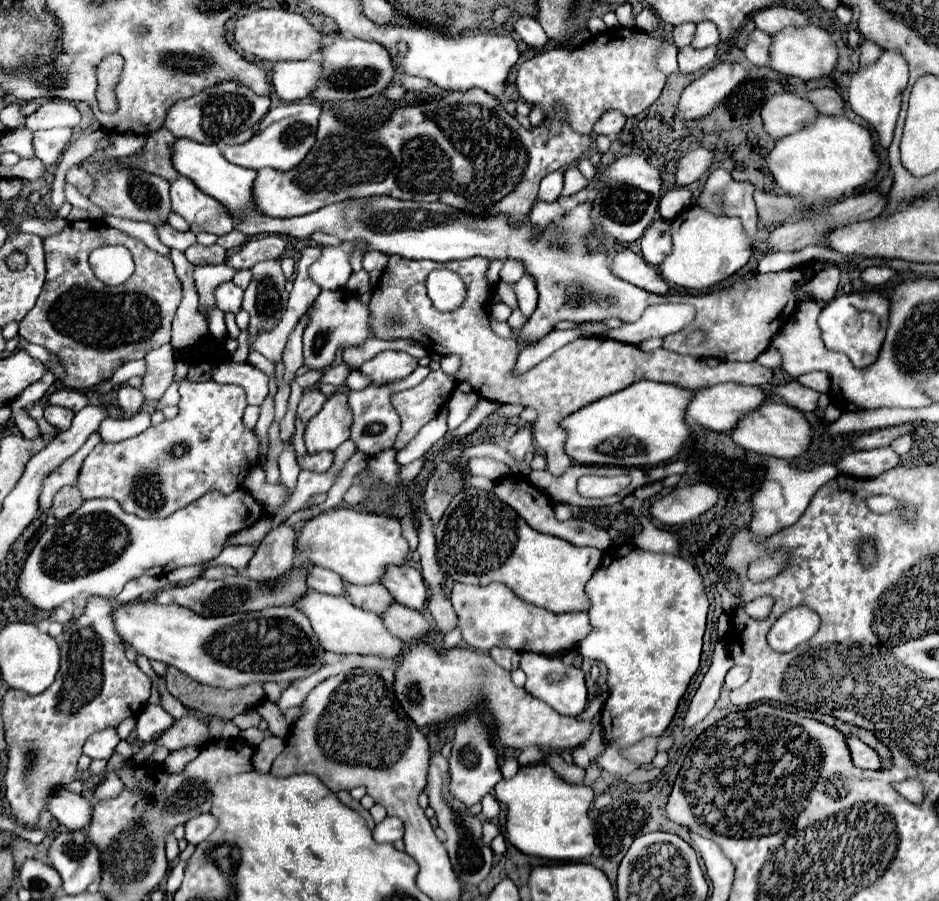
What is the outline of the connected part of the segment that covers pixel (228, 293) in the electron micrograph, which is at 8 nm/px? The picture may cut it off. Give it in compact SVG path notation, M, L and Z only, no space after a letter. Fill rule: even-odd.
M225 282L215 288L215 304L219 310L235 314L241 308L241 302L243 302L243 290L233 282Z

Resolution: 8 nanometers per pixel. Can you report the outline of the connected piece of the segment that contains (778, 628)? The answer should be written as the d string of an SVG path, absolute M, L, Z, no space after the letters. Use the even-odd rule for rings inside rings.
M795 606L781 614L769 630L769 644L773 650L789 652L801 642L807 642L821 626L821 618L809 606Z

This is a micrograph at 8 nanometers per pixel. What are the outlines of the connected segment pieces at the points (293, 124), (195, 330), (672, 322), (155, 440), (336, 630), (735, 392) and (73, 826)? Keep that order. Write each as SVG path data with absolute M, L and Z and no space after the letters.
M293 102L271 108L269 114L261 120L257 134L241 146L227 146L223 150L223 156L233 164L253 170L259 170L263 166L273 166L277 170L295 168L315 142L319 114L321 114L321 104L317 102Z
M172 249L170 257L175 273L183 284L183 298L175 320L173 320L173 338L171 346L173 350L187 350L201 342L201 338L207 336L207 320L199 312L199 296L193 279L194 266L188 262L183 252Z
M659 304L647 308L637 322L609 330L607 336L629 344L639 344L649 338L665 338L690 325L695 315L695 308L689 304Z
M189 378L179 384L179 416L165 420L159 426L151 426L139 436L107 444L101 442L93 448L81 468L77 488L83 498L115 498L121 508L139 518L165 518L179 508L195 502L209 490L231 494L241 488L251 468L259 464L259 436L255 430L245 428L243 410L247 408L245 390L229 384L217 384L215 380L191 382Z
M315 590L305 596L305 600L297 602L297 608L305 612L305 616L311 620L313 630L317 632L317 638L321 640L321 646L335 654L355 654L355 656L379 656L387 660L399 660L403 654L405 642L401 638L395 638L383 624L379 616L373 616L371 612L365 612L349 602L347 596L329 596L319 594Z
M717 384L717 386L711 386L711 388L703 388L703 390L697 390L693 400L689 402L689 408L687 408L687 418L705 426L705 428L711 428L715 432L733 432L739 424L739 420L757 410L763 402L767 400L767 394L759 388L759 386L743 386L743 384Z
M63 788L47 800L47 810L69 830L85 830L93 820L91 800Z

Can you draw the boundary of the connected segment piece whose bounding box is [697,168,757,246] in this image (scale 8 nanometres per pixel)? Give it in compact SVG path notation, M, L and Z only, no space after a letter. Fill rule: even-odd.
M719 168L709 174L697 204L709 208L709 212L727 212L727 216L739 216L749 232L749 238L757 246L757 210L753 202L753 190L755 186L751 182L737 182L727 170Z

